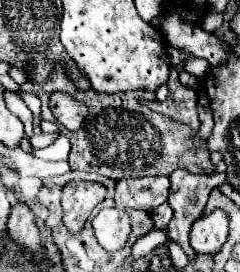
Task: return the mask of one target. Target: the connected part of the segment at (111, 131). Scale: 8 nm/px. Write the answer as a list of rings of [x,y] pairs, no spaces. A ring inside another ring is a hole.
[[[55,68],[47,84],[31,84],[25,82],[19,86],[19,94],[31,92],[37,98],[41,98],[41,119],[56,122],[49,109],[49,94],[55,90],[73,96],[73,100],[83,102],[89,108],[89,114],[85,116],[79,130],[69,132],[63,130],[71,140],[71,152],[69,152],[69,166],[71,170],[87,170],[87,172],[99,172],[105,168],[107,178],[123,180],[123,178],[141,178],[141,176],[169,176],[177,168],[185,168],[193,174],[213,174],[215,166],[209,160],[207,142],[203,142],[197,152],[189,150],[189,144],[193,136],[197,134],[185,124],[173,122],[171,118],[165,118],[145,104],[141,104],[141,98],[155,100],[155,94],[149,92],[127,92],[127,94],[99,94],[95,90],[79,92],[73,82],[61,72],[61,68]],[[67,90],[67,92],[65,92]]]

